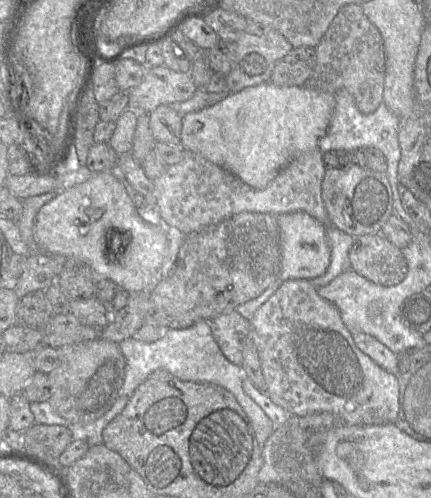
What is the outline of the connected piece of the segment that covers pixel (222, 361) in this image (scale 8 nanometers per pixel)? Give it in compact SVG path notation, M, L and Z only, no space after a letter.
M199 321L191 327L183 329L169 329L153 343L130 337L122 341L119 346L126 362L125 378L120 396L131 397L137 387L151 373L156 370L166 370L182 381L211 383L232 393L251 422L261 448L277 428L260 406L244 392L243 381L246 378L242 366L233 364L225 357L212 334L210 321Z

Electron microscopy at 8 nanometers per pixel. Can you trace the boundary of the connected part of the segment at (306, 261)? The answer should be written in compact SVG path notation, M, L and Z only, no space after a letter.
M301 211L276 216L280 229L281 271L279 280L311 280L323 275L331 261L331 251L326 238L326 225Z

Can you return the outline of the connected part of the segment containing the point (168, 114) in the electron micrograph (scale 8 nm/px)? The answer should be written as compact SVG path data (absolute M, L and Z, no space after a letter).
M159 105L149 112L150 130L155 141L181 146L183 115L171 105Z

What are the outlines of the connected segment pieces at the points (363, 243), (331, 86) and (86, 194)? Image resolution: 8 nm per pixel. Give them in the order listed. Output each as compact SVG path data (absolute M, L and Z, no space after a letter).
M382 234L355 237L349 260L353 271L378 285L395 286L407 275L407 262L402 250Z
M347 4L340 8L332 22L330 23L327 31L322 37L320 43L316 47L317 62L312 75L309 77L306 86L322 92L328 92L335 94L338 90L347 90L354 98L357 108L364 114L370 114L374 112L379 105L383 102L383 90L385 80L385 54L384 43L379 30L367 19L363 13L362 6L359 4Z
M99 172L45 203L34 219L34 237L47 253L80 259L90 266L97 282L109 279L130 293L150 292L157 281L163 279L160 270L170 242L169 229L158 217L143 219L124 184L111 172Z

